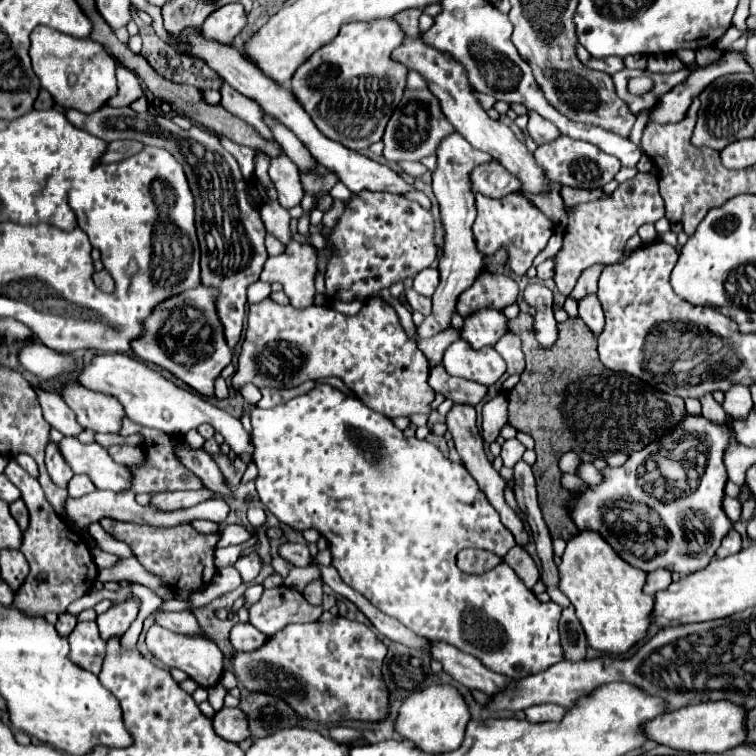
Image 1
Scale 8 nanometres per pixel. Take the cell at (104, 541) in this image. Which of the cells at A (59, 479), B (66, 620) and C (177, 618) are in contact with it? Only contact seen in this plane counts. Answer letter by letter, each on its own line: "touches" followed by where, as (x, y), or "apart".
A: apart
B: apart
C: apart

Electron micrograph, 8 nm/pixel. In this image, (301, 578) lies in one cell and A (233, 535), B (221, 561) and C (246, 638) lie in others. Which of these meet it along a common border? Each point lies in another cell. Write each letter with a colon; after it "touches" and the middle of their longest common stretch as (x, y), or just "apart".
A: apart
B: apart
C: apart

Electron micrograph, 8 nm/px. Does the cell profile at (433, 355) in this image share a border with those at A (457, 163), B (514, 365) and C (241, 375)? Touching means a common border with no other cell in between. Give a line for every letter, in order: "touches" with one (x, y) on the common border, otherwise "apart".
A: touches (441, 330)
B: apart
C: touches (425, 355)

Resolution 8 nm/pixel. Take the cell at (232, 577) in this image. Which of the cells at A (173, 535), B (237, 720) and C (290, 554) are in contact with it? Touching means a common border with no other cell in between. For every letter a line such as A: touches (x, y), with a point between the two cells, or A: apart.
A: touches (207, 586)
B: apart
C: apart

